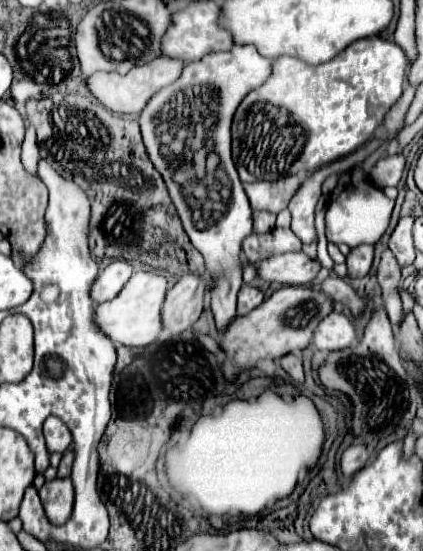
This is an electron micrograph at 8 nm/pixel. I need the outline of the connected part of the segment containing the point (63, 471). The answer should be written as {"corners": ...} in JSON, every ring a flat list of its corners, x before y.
{"corners":[[70,450,64,452,64,456,62,456,62,460,60,460,60,466,58,466,58,478,66,478,66,476,70,476,72,460,74,460,74,454,72,454]]}

